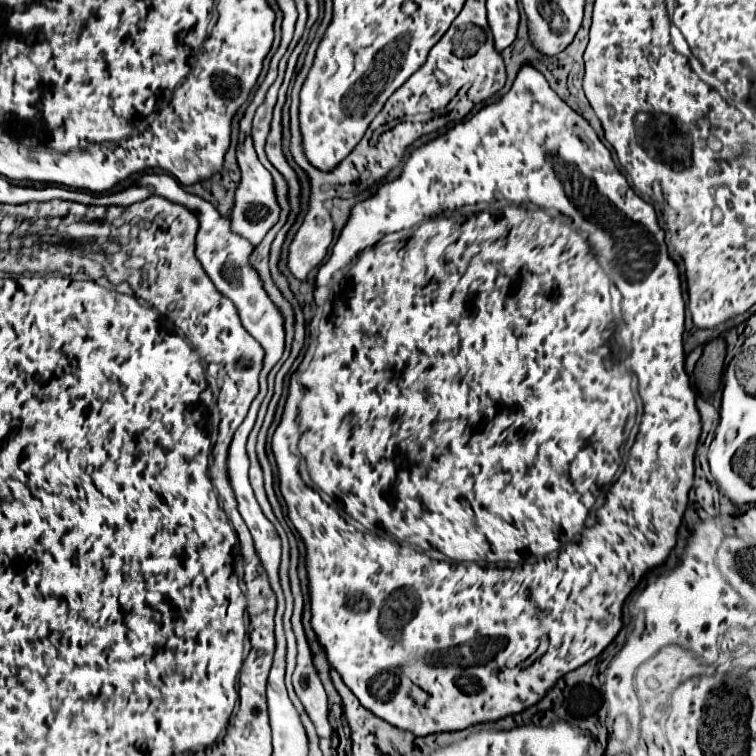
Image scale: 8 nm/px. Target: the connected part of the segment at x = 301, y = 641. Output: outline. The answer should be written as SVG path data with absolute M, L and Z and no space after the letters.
M292 542L292 566L290 566L290 582L292 582L292 592L294 592L294 614L292 614L292 628L294 628L294 632L296 632L296 640L298 640L298 658L296 658L296 670L294 670L294 674L292 674L292 684L294 684L294 690L296 690L296 694L298 694L298 698L302 700L302 704L304 704L304 708L306 708L306 712L310 714L310 718L312 718L312 722L314 722L314 726L316 726L316 732L318 732L318 736L320 738L326 738L326 736L332 736L332 732L334 732L334 728L330 726L330 722L328 722L328 710L330 710L330 706L328 706L328 694L326 694L326 690L324 690L324 686L322 686L322 682L320 682L320 676L318 676L318 670L316 670L316 666L314 666L314 662L312 662L312 652L310 652L310 646L308 646L308 640L306 640L306 634L304 634L304 628L302 628L302 610L304 610L304 598L302 598L302 588L298 588L296 584L294 584L294 576L296 576L296 570L298 570L298 546L296 546L296 542Z

